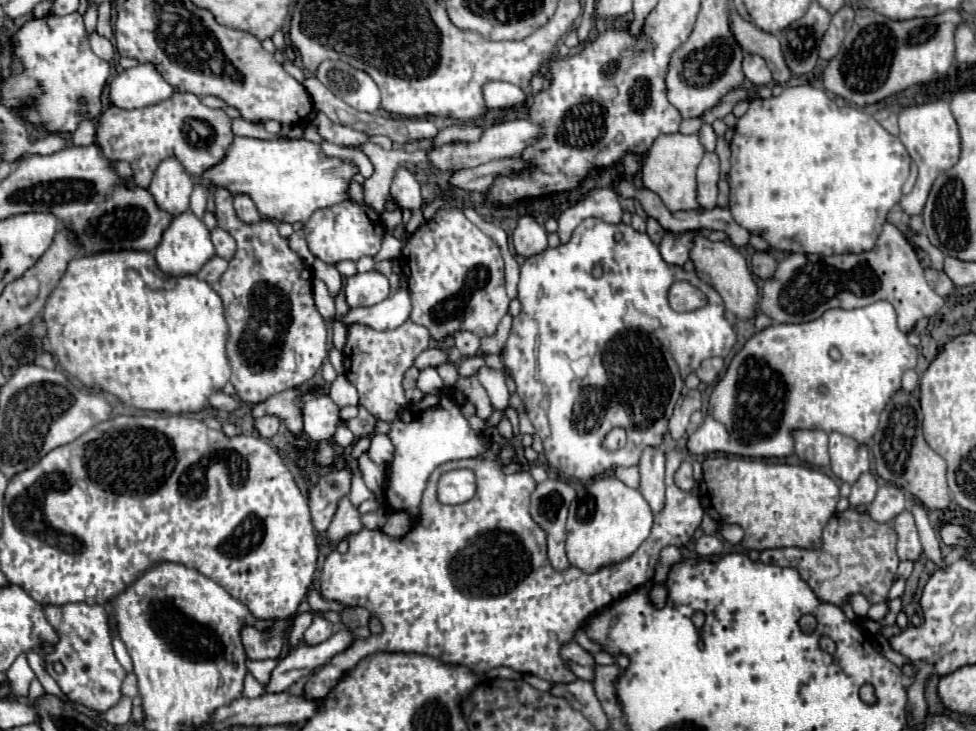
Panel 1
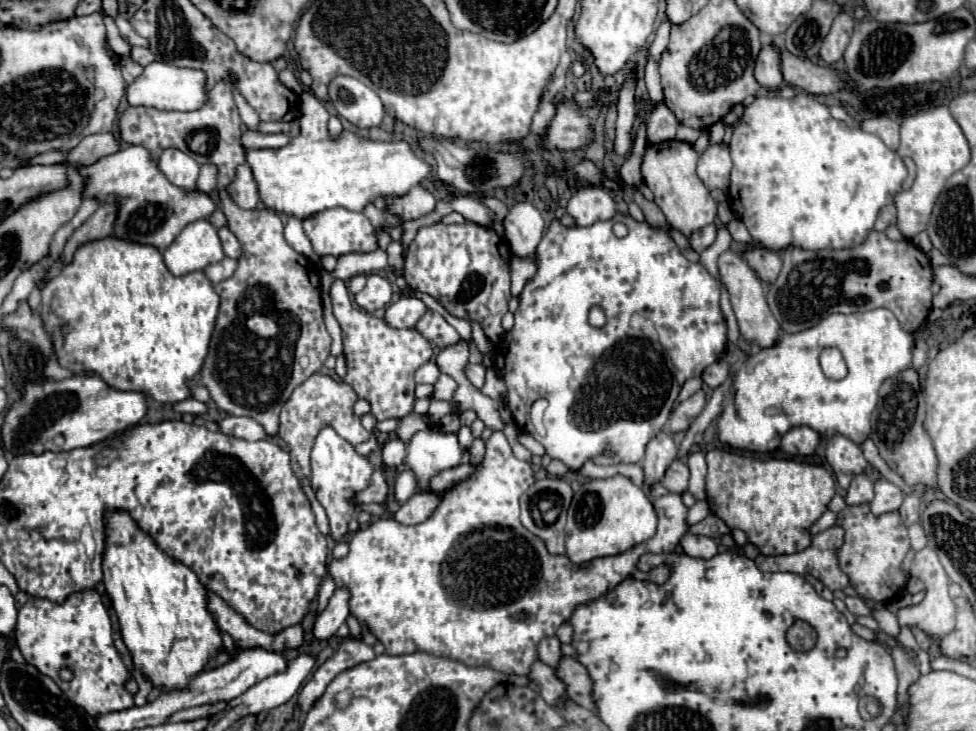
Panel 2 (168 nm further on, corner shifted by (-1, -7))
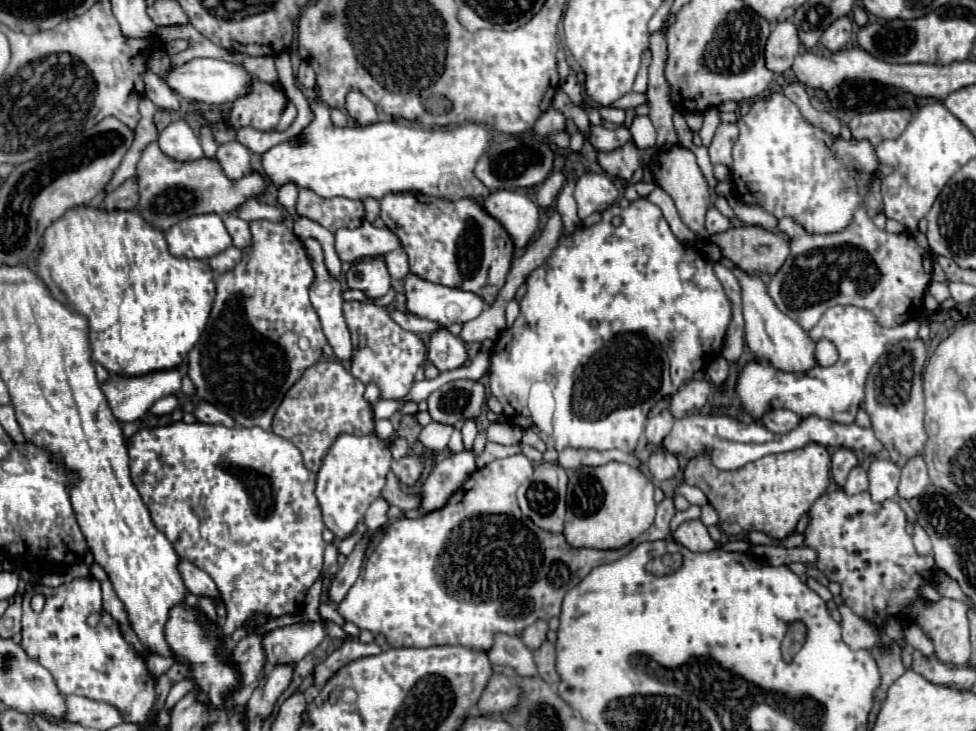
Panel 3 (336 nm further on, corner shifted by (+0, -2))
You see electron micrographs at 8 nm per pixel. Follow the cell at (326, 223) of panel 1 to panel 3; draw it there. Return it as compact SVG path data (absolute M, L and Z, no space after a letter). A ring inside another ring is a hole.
M300 189L296 211L300 217L308 217L314 223L320 223L322 227L332 229L332 231L336 227L356 229L364 221L362 201L352 201L352 199L344 199L344 197L322 199L306 189Z

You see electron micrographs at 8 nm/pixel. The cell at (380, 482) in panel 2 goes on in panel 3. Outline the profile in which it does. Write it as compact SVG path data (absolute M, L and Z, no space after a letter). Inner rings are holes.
M392 471L386 477L386 487L382 489L382 499L386 499L390 505L400 507L402 511L418 507L418 495L406 495L406 491L402 489L402 485L398 483L398 479Z

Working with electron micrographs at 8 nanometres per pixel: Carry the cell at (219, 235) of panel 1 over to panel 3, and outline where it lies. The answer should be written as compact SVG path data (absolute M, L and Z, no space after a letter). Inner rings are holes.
M224 215L222 217L226 223L226 229L230 231L232 237L232 245L238 249L244 249L250 243L250 231L248 231L248 223L242 221L240 217L234 215Z

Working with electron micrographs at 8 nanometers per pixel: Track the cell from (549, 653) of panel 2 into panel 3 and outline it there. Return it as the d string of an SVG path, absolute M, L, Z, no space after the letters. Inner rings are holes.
M536 621L534 625L526 627L526 631L520 635L522 641L530 647L530 649L540 649L540 645L546 641L546 633L548 633L548 623L546 621Z

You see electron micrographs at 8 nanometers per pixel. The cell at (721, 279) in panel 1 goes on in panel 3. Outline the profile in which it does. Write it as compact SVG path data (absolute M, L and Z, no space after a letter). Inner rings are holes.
M734 267L732 273L736 275L742 287L742 307L744 307L744 321L746 321L744 331L746 331L746 343L750 351L756 357L766 359L774 363L774 367L784 369L784 371L806 371L814 367L816 365L816 359L814 359L816 343L808 337L808 333L802 327L798 327L798 323L794 323L788 315L782 315L782 311L778 311L762 279L758 275L750 275L748 271L740 267Z

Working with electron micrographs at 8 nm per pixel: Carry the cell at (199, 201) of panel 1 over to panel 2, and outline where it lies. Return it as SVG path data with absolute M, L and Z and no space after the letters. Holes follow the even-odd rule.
M203 164L197 178L197 190L213 192L215 188L217 188L217 168L215 164Z

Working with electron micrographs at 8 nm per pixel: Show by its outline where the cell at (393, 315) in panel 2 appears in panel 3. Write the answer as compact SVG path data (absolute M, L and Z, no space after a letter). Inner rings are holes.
M408 273L404 283L406 311L424 319L438 321L442 325L462 325L466 321L472 321L486 307L482 299L478 299L478 295L474 293L426 283L412 273Z

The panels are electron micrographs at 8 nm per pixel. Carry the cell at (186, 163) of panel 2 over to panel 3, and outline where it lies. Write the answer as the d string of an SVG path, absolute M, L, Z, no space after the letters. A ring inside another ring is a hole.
M174 121L170 123L158 137L158 145L164 155L172 157L180 163L190 163L202 157L200 139L194 135L190 125L186 121Z

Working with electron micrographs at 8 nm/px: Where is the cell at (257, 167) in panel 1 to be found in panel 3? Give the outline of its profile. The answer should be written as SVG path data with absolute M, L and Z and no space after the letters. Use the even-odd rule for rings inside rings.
M312 101L314 119L288 141L262 153L262 171L276 185L294 183L324 199L382 199L388 193L418 191L440 199L486 199L492 191L474 177L474 163L486 151L490 137L482 125L468 123L452 131L414 129L398 123L372 123L366 127L336 127L330 121L330 107Z

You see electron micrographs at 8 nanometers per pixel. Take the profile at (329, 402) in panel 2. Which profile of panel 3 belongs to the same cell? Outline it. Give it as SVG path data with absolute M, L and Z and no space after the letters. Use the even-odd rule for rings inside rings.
M320 361L308 367L282 399L272 423L272 431L294 443L304 457L304 465L314 473L338 435L348 433L362 437L370 435L372 427L374 419L370 405L364 401L364 385L358 383L340 361Z

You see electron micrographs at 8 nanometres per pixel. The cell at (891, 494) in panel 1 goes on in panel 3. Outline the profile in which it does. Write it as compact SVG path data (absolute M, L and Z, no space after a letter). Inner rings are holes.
M874 459L868 469L870 479L870 495L876 503L896 499L898 483L900 483L900 467L886 459Z

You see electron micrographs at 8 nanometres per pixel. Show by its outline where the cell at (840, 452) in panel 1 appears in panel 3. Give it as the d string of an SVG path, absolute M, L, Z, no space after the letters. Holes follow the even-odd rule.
M838 447L832 455L832 479L842 487L846 483L848 473L858 465L856 453L848 447Z

